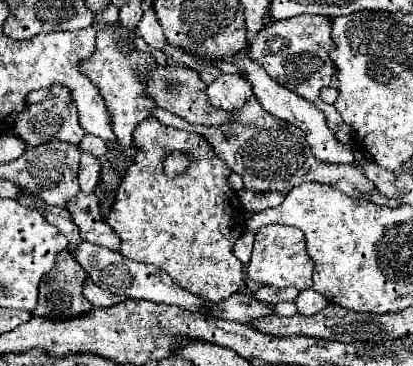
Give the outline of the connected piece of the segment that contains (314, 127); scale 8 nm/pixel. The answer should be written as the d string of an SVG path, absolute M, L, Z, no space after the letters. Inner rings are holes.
M244 50L238 52L238 54L234 54L234 56L232 56L232 62L244 72L246 80L252 82L252 86L254 86L254 96L262 102L262 106L264 106L270 114L274 114L274 116L278 116L278 118L282 118L282 120L286 120L286 122L298 126L300 130L304 130L306 140L308 140L308 144L310 144L310 152L312 152L320 162L328 162L328 164L352 164L352 162L354 162L352 150L350 150L348 146L344 146L344 144L338 144L338 140L334 138L334 132L326 126L326 118L324 118L322 110L320 110L314 102L308 102L308 100L304 100L302 96L298 96L296 92L278 86L274 80L270 80L270 76L266 76L266 72L260 68L260 64L248 60L248 56L246 56Z

